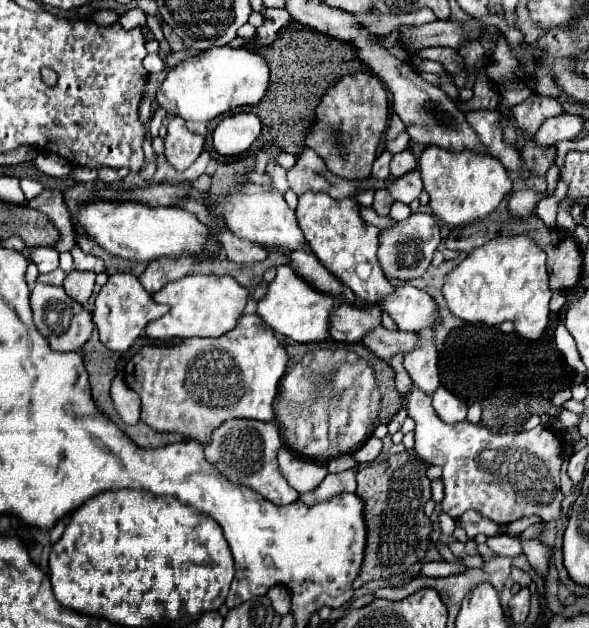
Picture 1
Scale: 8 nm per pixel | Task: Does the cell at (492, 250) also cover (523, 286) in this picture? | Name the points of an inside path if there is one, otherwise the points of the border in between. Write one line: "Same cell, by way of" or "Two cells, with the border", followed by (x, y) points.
Same cell, by way of (504, 290)

